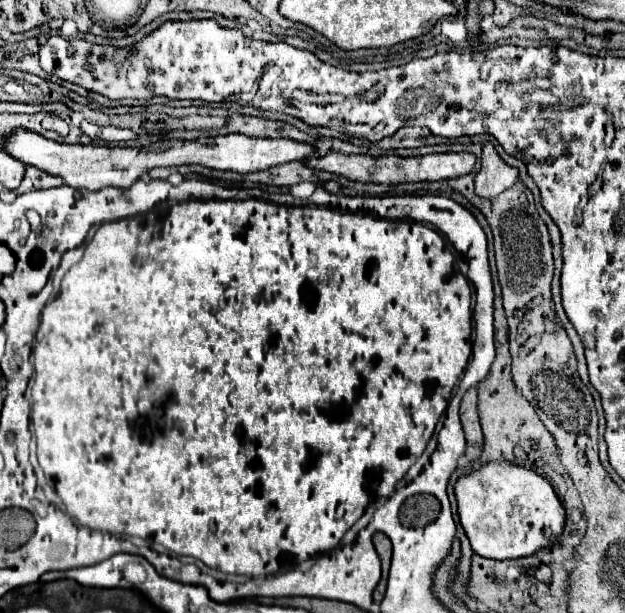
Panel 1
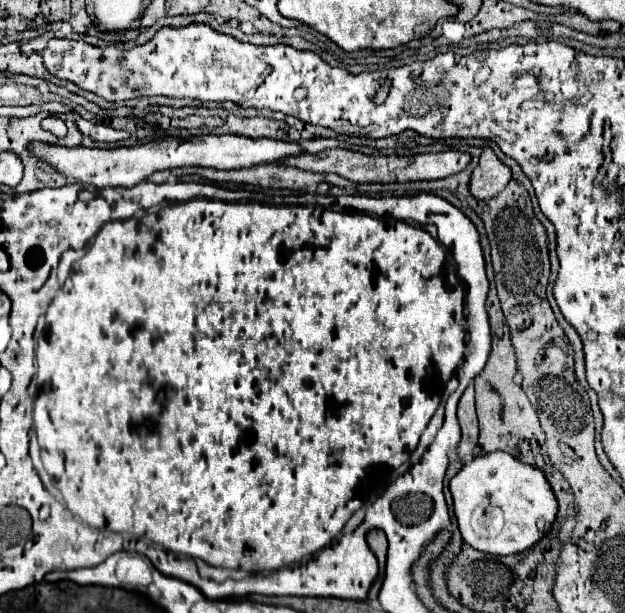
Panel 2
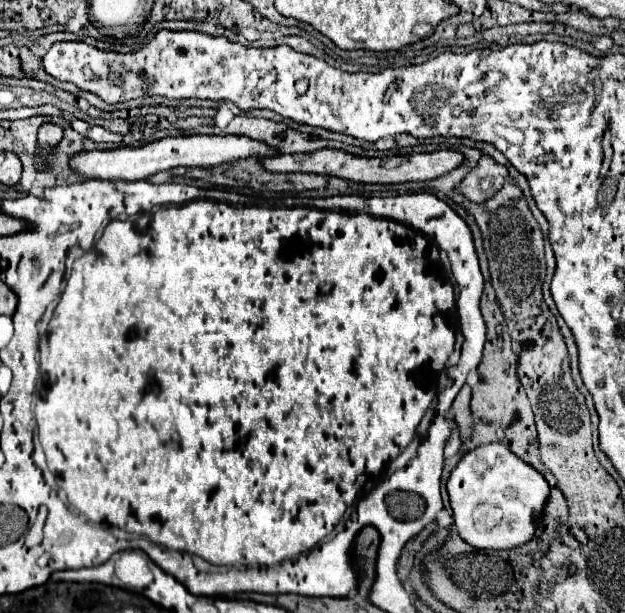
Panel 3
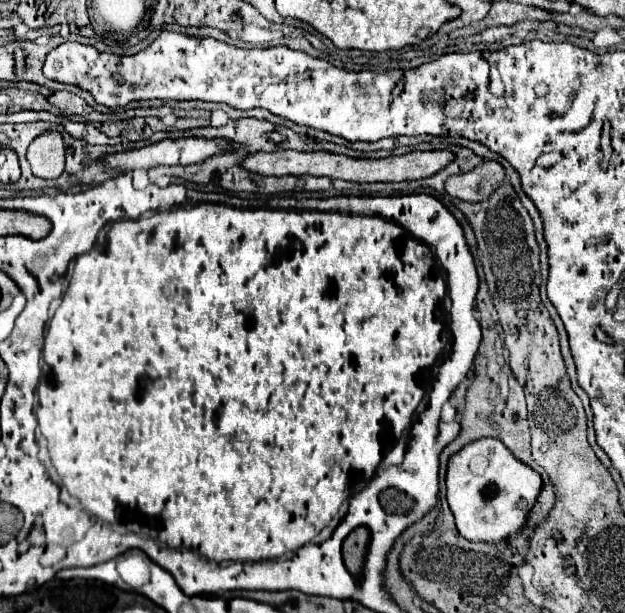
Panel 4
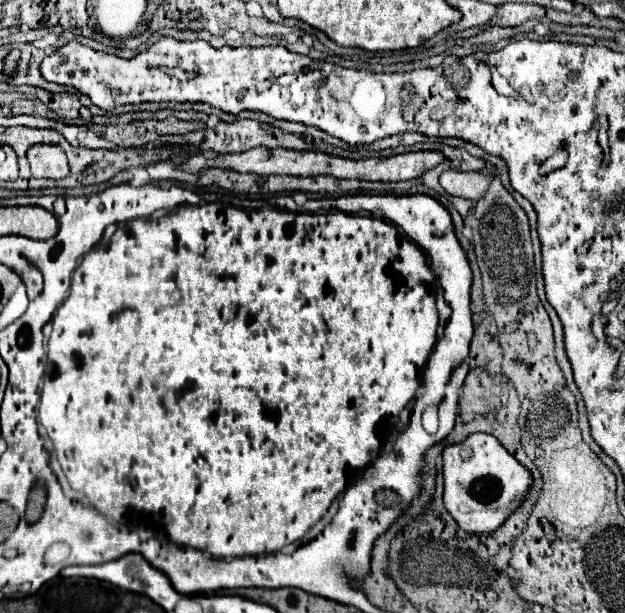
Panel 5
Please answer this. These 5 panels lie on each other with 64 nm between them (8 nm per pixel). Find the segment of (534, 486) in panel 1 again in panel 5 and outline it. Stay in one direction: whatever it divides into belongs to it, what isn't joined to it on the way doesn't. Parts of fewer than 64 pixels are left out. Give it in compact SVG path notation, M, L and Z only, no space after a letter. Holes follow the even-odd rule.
M482 432L470 434L458 444L448 444L442 450L442 472L444 506L458 526L472 534L494 532L520 506L532 484L530 472L494 436Z

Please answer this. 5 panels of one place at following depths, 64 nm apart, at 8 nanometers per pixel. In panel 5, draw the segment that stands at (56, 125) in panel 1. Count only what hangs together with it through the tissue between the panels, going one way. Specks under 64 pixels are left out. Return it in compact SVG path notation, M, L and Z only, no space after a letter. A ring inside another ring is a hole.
M32 146L28 150L28 160L34 178L66 178L70 174L68 158L62 148L56 146Z

